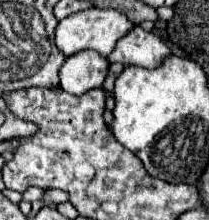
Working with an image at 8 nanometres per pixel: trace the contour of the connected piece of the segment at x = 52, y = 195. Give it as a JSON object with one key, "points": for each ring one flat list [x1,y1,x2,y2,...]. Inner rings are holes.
{"points":[[48,189,46,196,42,198,42,202,44,202,44,204,52,204,52,202,56,202,56,204,68,202,68,194,60,189]]}

